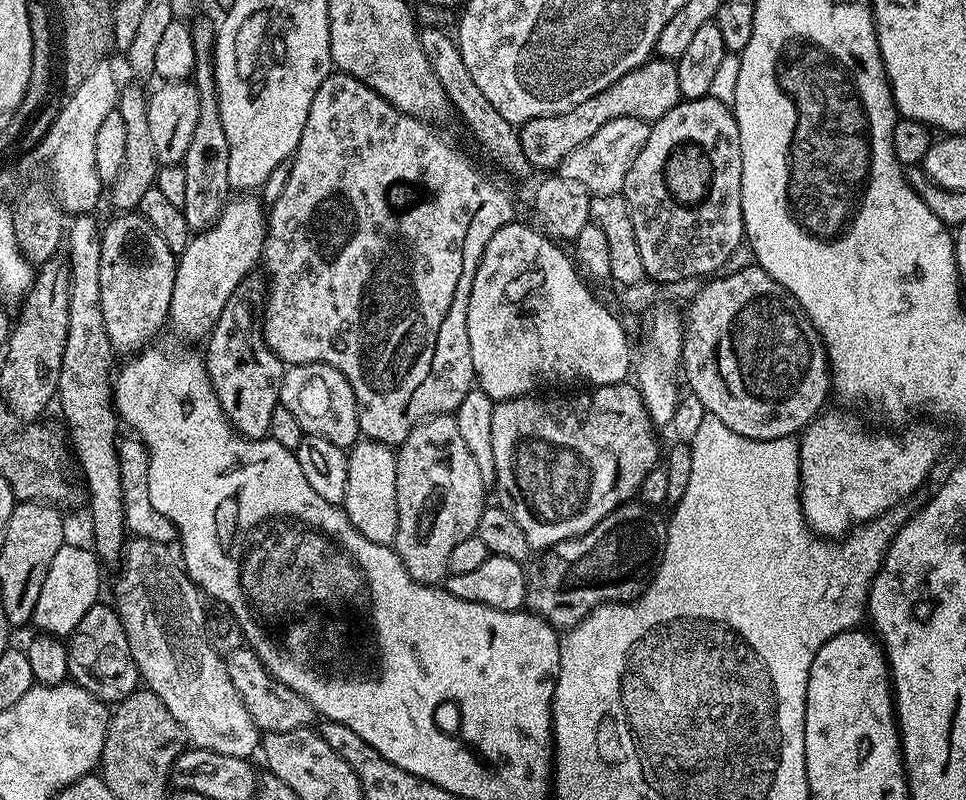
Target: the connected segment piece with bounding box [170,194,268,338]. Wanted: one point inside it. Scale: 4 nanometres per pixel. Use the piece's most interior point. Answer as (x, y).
(216, 259)

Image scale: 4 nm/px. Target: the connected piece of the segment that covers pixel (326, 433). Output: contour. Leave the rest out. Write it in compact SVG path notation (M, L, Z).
M294 364L285 371L280 387L280 402L290 410L302 426L304 433L321 436L326 442L345 450L361 439L358 426L358 402L350 382L329 364Z

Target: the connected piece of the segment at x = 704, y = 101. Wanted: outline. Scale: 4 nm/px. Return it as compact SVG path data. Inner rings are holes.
M710 95L697 100L681 99L680 103L674 106L674 110L670 110L661 120L657 120L651 125L650 138L646 138L646 146L642 146L638 158L634 158L634 166L630 166L630 170L626 174L622 195L624 201L628 203L630 218L634 222L634 238L638 242L638 254L642 254L642 266L647 279L662 283L678 282L679 279L694 278L695 276L708 278L719 273L729 263L732 255L742 248L746 240L744 219L742 218L742 146L735 111L729 105L718 102Z

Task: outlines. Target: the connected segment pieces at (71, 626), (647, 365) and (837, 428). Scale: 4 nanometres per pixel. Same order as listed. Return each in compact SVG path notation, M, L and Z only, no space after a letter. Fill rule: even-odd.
M65 542L58 554L54 554L54 562L50 562L50 574L46 574L46 582L42 582L42 594L38 594L38 606L34 606L31 623L49 636L71 636L86 610L101 599L100 566L101 561L91 547L79 548L72 542Z
M675 307L653 308L648 320L648 334L644 346L634 360L634 383L640 391L642 402L653 425L668 424L676 416L676 403L680 400L680 388L676 385L676 376L681 375L680 355L684 349L684 328L681 315Z
M828 412L816 417L799 437L800 446L800 509L804 515L804 521L808 527L821 538L840 538L845 535L853 526L859 526L875 520L878 516L883 516L886 510L890 510L896 504L907 501L912 493L925 487L930 470L941 459L940 451L944 448L944 432L940 428L935 428L932 424L920 424L917 428L908 428L901 436L891 436L888 432L867 432L854 417L848 412Z

